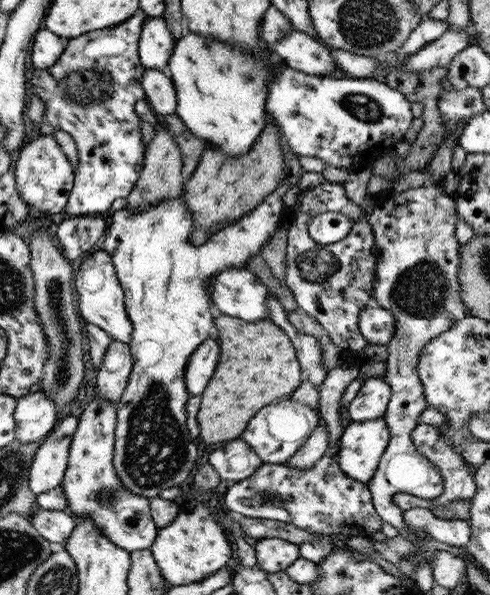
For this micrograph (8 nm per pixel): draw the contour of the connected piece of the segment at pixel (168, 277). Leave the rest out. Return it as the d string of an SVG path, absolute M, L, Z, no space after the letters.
M289 154L286 161L287 166L285 166L285 172L288 173L287 176L280 182L280 185L270 194L267 195L252 211L252 213L245 215L240 218L236 229L221 232L218 234L211 234L210 238L208 238L204 243L198 246L194 246L190 242L190 233L192 233L192 229L194 230L194 221L192 219L192 215L190 215L189 205L187 204L184 190L183 194L179 195L177 198L168 198L167 200L162 200L153 206L148 206L142 213L130 213L129 209L124 207L121 211L115 212L112 211L111 217L112 221L110 221L110 226L108 227L108 231L103 235L102 240L99 242L99 248L104 249L108 252L108 255L112 256L112 263L116 268L116 273L118 279L120 280L124 301L126 306L126 311L128 312L128 317L130 321L133 323L132 330L132 339L129 343L131 347L131 355L133 360L133 370L131 371L129 382L127 383L127 388L123 393L123 396L120 398L119 404L117 405L117 426L115 429L116 441L114 444L114 457L113 464L118 474L118 477L122 480L122 483L136 495L143 495L148 499L152 499L155 497L159 497L159 493L166 488L180 485L182 482L188 477L191 469L194 467L194 463L196 463L196 457L198 457L198 452L196 452L196 445L194 444L193 437L190 435L188 426L187 426L187 411L186 411L186 402L188 398L190 398L190 393L187 392L186 384L185 384L185 369L186 365L188 365L188 361L192 357L193 353L196 351L196 348L206 341L206 339L210 339L212 337L217 337L217 327L214 325L214 320L216 317L216 310L213 301L211 300L211 289L209 289L209 279L217 274L220 270L226 268L233 268L236 266L237 268L245 268L246 262L254 255L258 255L261 252L261 247L269 241L272 237L272 234L276 232L281 225L281 220L283 218L283 208L285 207L282 204L282 196L288 191L289 187L292 187L297 179L299 178L298 173L302 173L301 165L300 165L300 157Z

